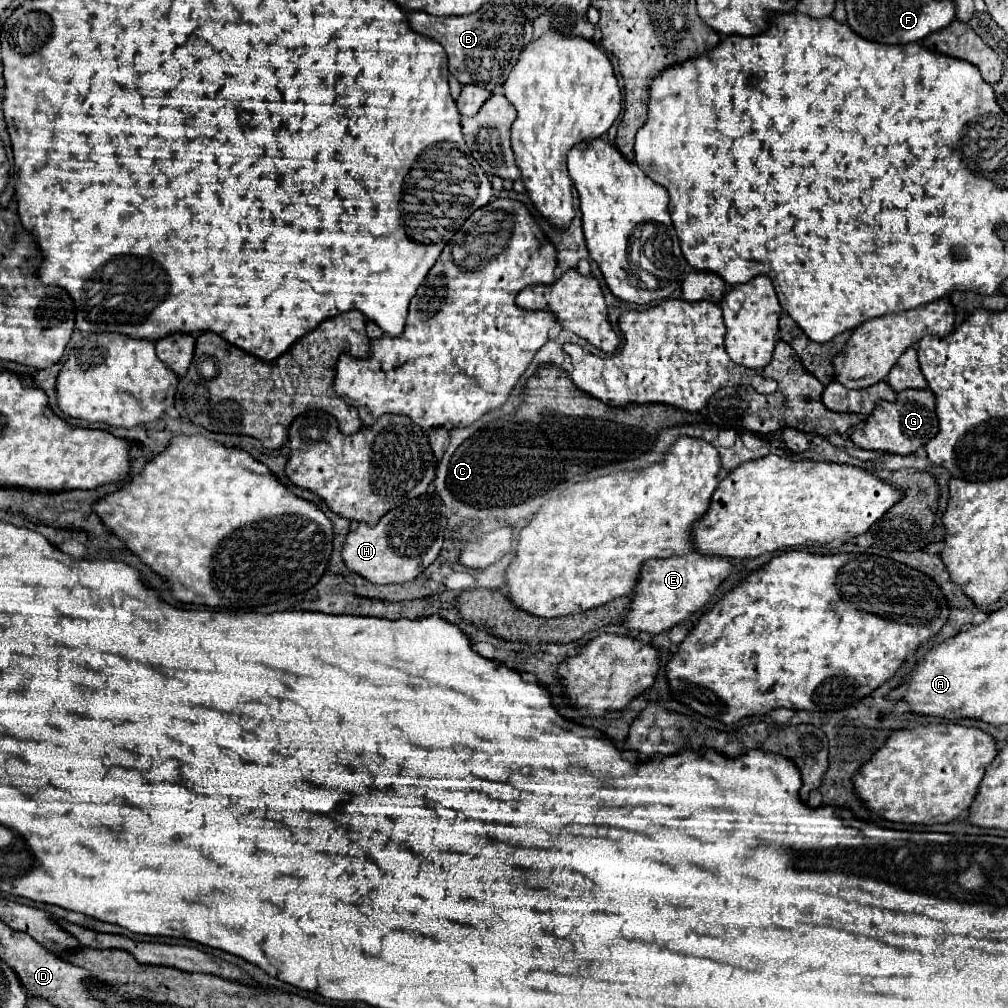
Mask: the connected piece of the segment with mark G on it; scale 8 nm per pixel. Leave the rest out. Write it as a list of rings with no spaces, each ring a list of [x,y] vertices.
[[[908,389],[898,393],[894,403],[880,401],[874,413],[866,419],[862,431],[854,431],[850,435],[852,443],[860,449],[874,449],[896,455],[912,455],[916,449],[924,447],[938,433],[938,419],[934,411],[936,397],[930,389]]]

